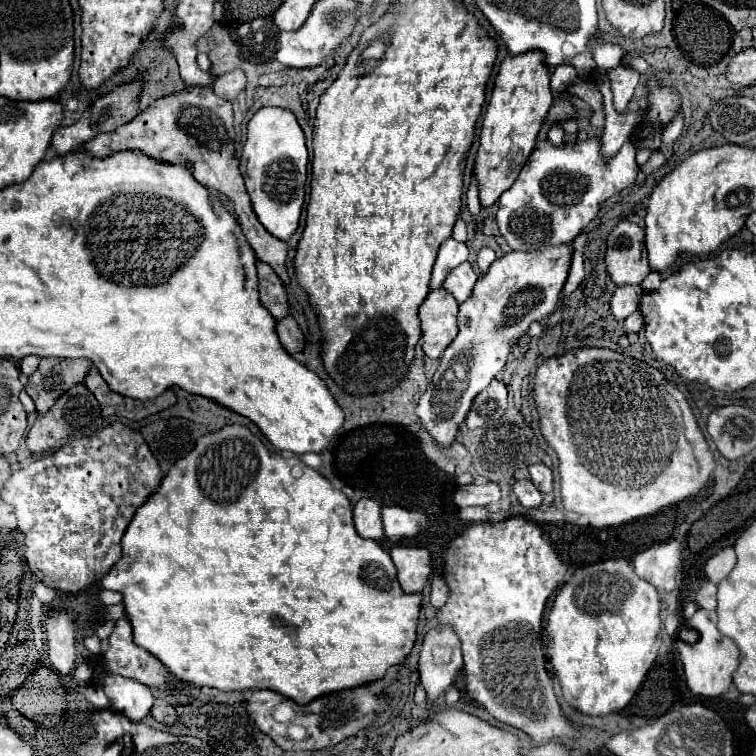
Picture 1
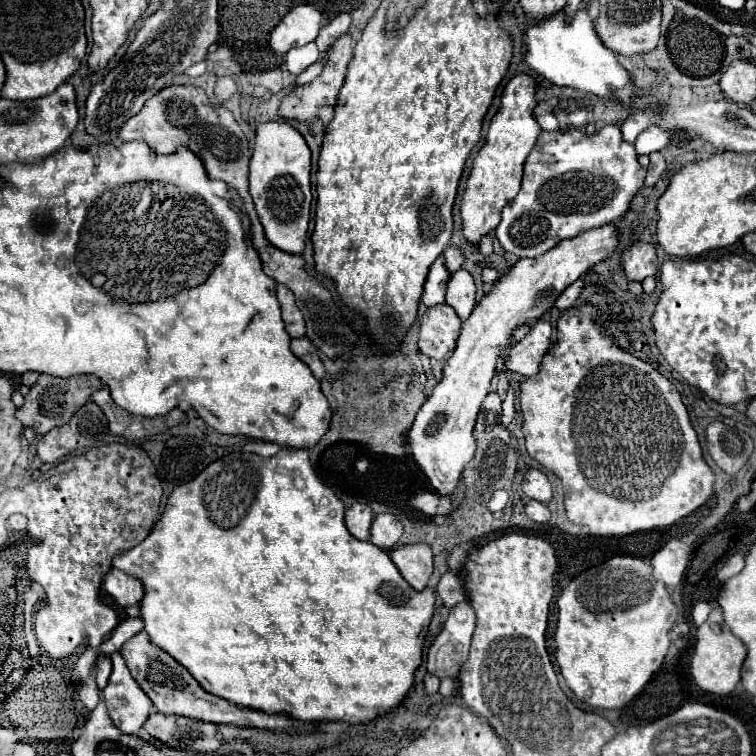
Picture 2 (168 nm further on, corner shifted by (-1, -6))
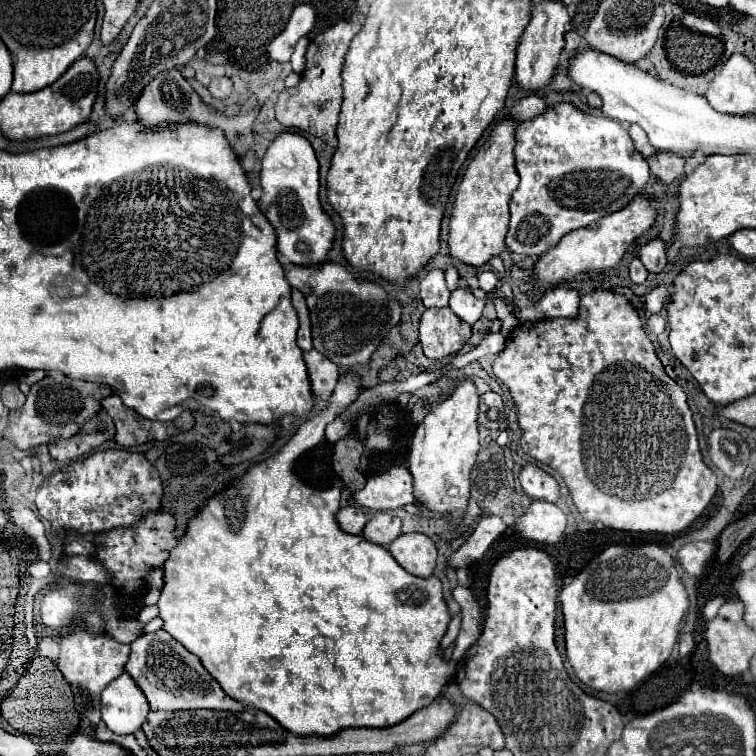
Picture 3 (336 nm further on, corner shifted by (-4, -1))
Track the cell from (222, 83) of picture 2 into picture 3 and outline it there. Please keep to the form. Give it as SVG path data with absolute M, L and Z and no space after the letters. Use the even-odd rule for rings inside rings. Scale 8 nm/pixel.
M217 77L209 83L209 91L213 97L217 99L227 99L231 93L233 93L233 81L229 77Z

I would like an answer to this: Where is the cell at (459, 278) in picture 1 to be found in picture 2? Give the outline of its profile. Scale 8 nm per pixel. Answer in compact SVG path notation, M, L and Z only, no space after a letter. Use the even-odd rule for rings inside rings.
M458 270L456 274L450 276L448 290L446 290L446 304L454 308L454 312L460 316L460 320L466 320L472 314L472 310L476 306L474 294L476 294L476 286L474 286L470 272Z

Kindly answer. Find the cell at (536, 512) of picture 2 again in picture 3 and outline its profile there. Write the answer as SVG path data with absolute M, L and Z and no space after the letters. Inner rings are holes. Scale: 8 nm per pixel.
M535 499L529 505L527 513L523 517L519 517L515 529L531 541L559 543L563 537L565 525L567 525L567 519L555 503Z

